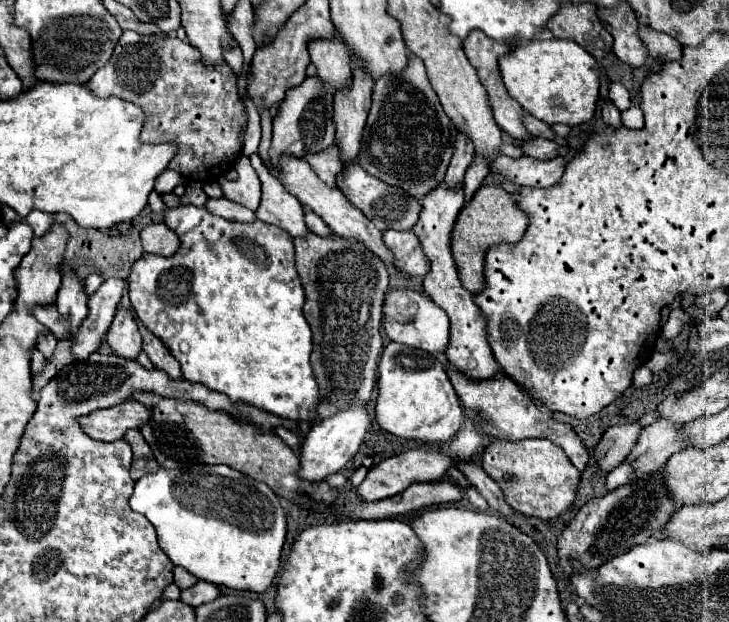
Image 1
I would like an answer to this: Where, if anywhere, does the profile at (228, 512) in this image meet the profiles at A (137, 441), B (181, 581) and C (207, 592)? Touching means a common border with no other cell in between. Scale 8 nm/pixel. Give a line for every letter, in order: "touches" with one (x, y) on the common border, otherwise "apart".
A: touches (147, 474)
B: touches (188, 571)
C: touches (208, 582)

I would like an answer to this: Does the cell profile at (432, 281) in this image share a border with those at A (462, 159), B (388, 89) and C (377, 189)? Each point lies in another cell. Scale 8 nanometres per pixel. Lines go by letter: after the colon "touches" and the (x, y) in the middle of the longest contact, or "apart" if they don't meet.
A: touches (451, 185)
B: touches (432, 189)
C: touches (418, 213)

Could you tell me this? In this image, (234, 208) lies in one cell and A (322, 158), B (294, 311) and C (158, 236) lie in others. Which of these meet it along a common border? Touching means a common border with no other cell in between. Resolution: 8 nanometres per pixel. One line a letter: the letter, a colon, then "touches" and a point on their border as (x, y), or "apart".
A: apart
B: touches (227, 218)
C: apart

